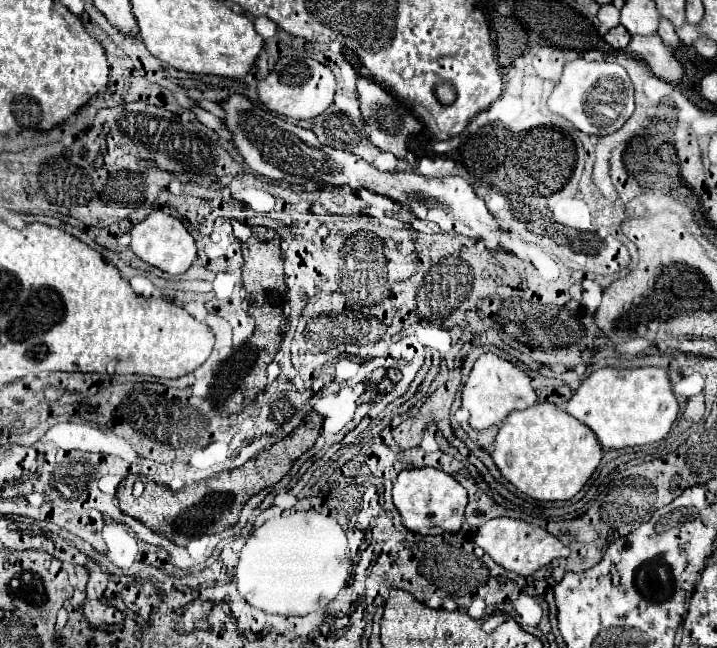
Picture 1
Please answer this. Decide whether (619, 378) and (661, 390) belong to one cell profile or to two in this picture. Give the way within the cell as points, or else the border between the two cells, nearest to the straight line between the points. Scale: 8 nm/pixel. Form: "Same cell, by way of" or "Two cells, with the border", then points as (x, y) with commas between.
Same cell, by way of (637, 396)

